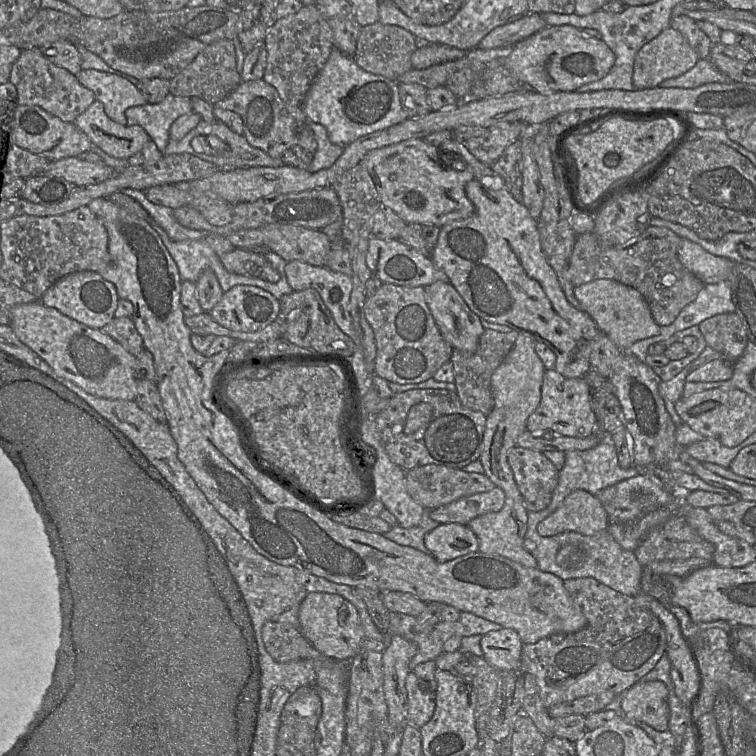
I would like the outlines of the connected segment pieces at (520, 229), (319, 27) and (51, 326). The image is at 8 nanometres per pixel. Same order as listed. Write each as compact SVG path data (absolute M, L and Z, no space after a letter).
M473 179L466 184L465 193L475 211L466 219L452 221L440 228L437 244L430 254L433 263L447 275L449 282L480 319L507 326L518 333L528 333L536 341L546 344L555 353L555 370L562 376L585 376L591 370L593 342L603 333L587 313L567 301L555 271L542 251L538 221L506 188L492 190Z
M313 5L276 20L265 40L267 66L263 79L277 91L288 112L299 124L308 122L304 111L306 96L320 70L334 49L333 32L324 15Z
M41 301L15 307L10 326L17 337L46 361L58 375L71 380L89 394L110 400L135 401L136 357L100 329L88 327L64 315L54 307L45 306Z

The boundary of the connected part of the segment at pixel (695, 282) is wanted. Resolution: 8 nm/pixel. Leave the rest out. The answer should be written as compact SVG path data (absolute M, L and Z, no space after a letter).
M649 226L640 236L618 247L602 246L593 232L578 235L568 266L569 280L575 288L598 279L615 280L635 288L649 305L654 321L660 327L668 326L675 321L684 307L696 299L705 285L678 259L677 252L681 239L668 228L657 226Z

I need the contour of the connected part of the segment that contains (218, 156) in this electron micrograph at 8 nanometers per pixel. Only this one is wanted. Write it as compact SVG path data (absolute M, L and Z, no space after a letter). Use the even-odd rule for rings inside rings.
M201 119L198 125L188 132L181 140L170 138L164 151L164 155L189 153L197 156L202 160L213 163L219 170L230 170L238 168L251 168L251 167L279 167L284 165L281 159L272 158L266 152L259 148L251 146L244 134L237 134L232 131L224 122L216 119L213 122L206 122ZM198 135L214 135L223 143L222 151L217 151L212 155L207 155L202 152L196 152L191 143L194 137Z

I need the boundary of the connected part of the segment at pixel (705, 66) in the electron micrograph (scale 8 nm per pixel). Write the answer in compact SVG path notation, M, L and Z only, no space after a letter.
M707 58L700 59L693 68L683 75L662 81L658 87L697 88L713 82L732 83L733 81Z

